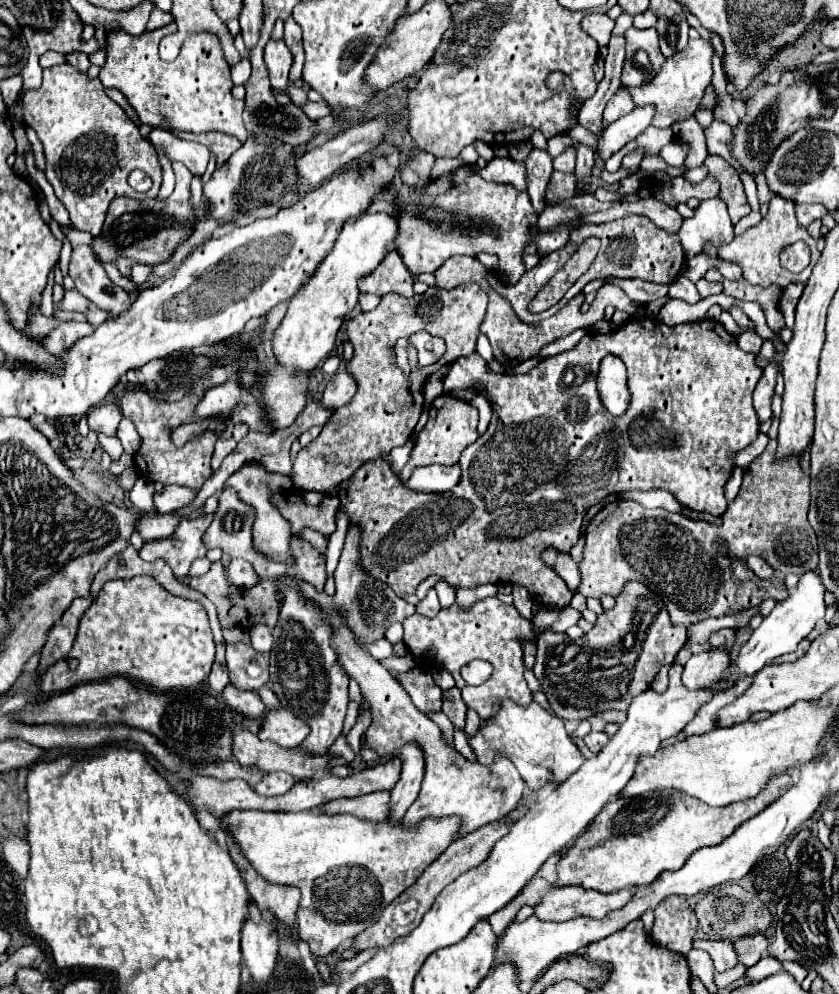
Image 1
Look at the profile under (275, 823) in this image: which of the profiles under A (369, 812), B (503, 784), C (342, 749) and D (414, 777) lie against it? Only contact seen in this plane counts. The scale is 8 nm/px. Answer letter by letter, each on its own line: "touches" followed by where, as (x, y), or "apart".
A: touches (350, 814)
B: touches (437, 817)
C: apart
D: touches (394, 822)

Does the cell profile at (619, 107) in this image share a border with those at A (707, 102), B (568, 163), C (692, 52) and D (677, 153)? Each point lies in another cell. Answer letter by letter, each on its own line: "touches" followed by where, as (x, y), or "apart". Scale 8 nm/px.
A: apart
B: apart
C: touches (630, 97)
D: apart

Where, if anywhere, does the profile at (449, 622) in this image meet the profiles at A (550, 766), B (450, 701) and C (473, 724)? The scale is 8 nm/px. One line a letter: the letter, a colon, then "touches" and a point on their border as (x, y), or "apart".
A: touches (510, 700)
B: touches (462, 696)
C: touches (476, 712)

